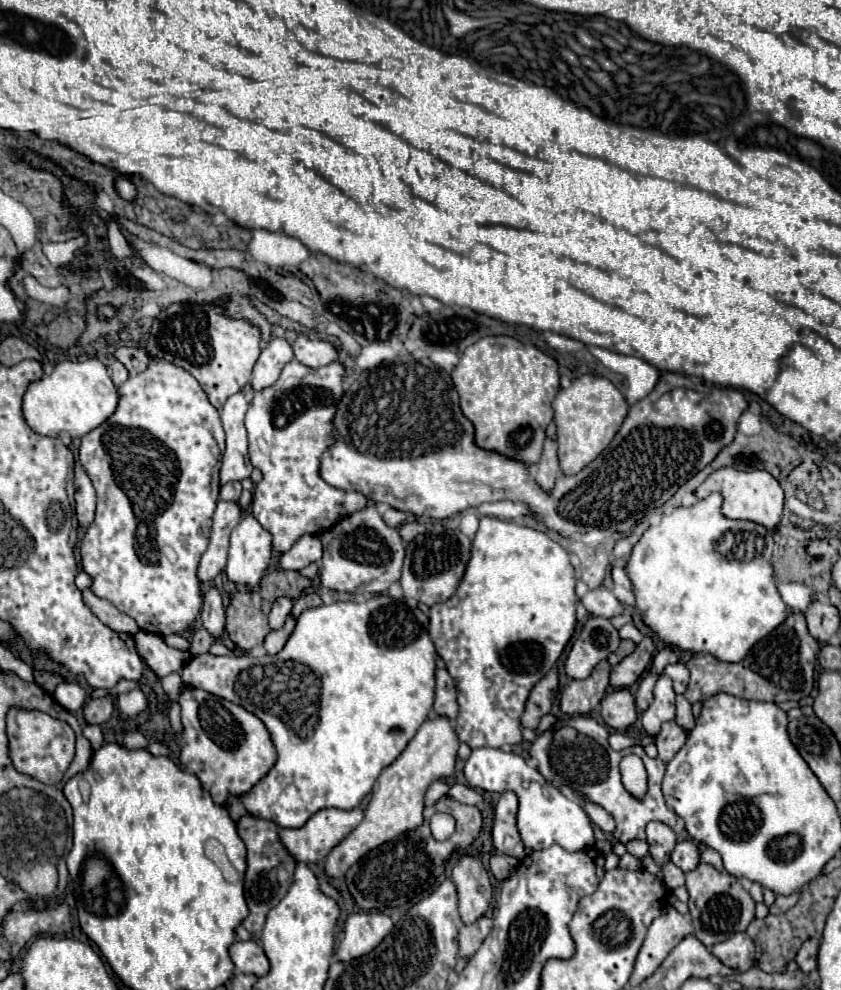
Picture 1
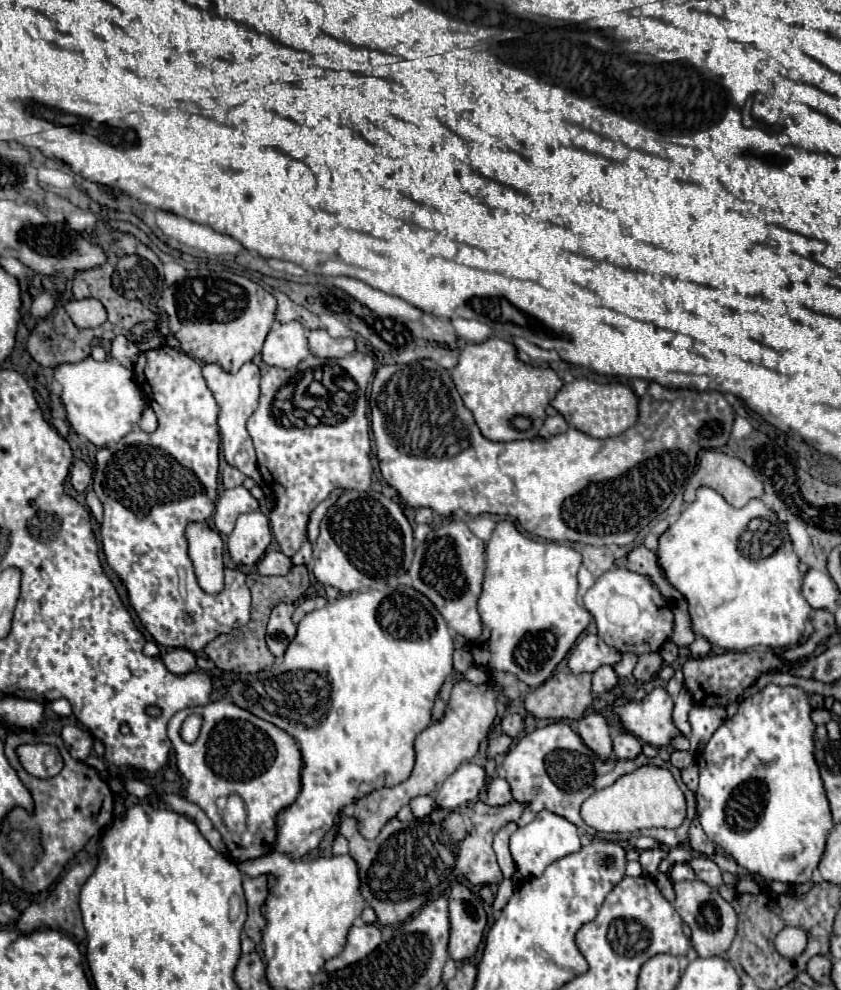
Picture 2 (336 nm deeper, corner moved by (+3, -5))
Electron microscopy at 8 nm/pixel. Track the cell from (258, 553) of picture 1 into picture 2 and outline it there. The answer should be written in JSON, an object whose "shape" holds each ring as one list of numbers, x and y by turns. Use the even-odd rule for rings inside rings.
{"shape":[[253,511,253,513,243,513,237,519,235,529,229,535,227,549,237,565,253,567,261,559,269,543,271,543,269,519,261,511]]}

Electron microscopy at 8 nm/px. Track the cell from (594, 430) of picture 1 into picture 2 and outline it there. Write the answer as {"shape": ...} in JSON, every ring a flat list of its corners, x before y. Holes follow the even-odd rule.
{"shape":[[589,379,565,383,551,405,565,417,571,427,591,437,617,437,633,427,637,421,637,397,629,387,619,383,601,385]]}

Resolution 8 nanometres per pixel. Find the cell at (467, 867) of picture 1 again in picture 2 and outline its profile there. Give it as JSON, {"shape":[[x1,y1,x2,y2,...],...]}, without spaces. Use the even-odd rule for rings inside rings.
{"shape":[[461,883,453,885,449,893,449,923,449,955,453,961,467,961,475,955,483,939,487,915,481,899]]}

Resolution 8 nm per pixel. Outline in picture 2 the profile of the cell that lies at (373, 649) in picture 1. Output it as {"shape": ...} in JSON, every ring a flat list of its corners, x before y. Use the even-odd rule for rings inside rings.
{"shape":[[397,587,397,589,383,589,383,591,369,589,369,591,363,591,359,595,345,595,345,597,339,597,337,601,329,603,327,607,323,607,319,611,307,613,299,621,297,637,287,647,283,663,277,669,247,675,245,681,239,679,231,685,229,695,239,707,251,711,253,715,257,715,257,717,261,717,261,719,265,719,281,729,285,729,289,735,293,735,297,739,301,753,303,753,301,793,299,793,297,801,279,815,279,833,277,833,277,845,275,845,277,851,281,851,283,855,289,855,289,857,303,857,307,851,315,849,321,843,325,833,333,827,337,813,343,807,353,805,353,799,361,799,361,795,369,795,371,791,381,789,381,787,395,787,411,775,413,763,415,763,413,741,423,729,427,729,431,725,431,711,433,711,435,697,451,673,453,673,453,635,451,635,445,619,441,617,441,613,435,609,435,605,423,593,419,593,413,587]]}

